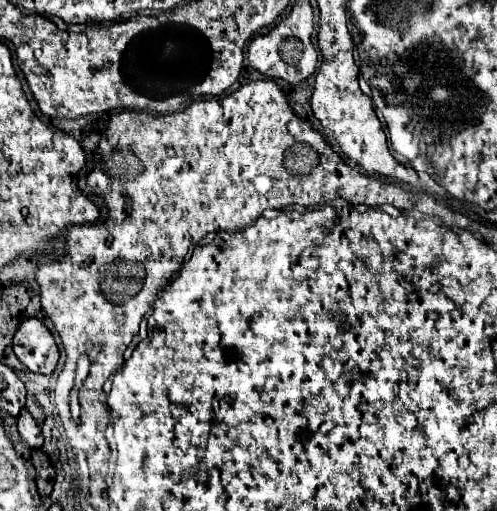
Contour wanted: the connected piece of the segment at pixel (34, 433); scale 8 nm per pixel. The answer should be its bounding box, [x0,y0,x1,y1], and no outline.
[18,412,44,448]

